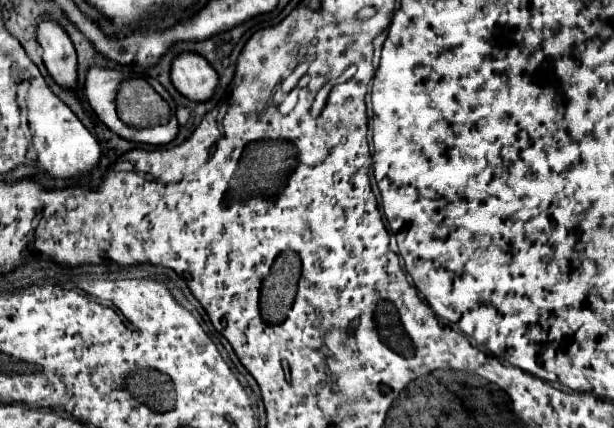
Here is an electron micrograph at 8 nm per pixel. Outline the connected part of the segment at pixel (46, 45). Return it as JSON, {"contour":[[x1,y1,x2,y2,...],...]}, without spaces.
{"contour":[[45,20,37,28,37,40,43,48,43,62,45,62,47,72,51,74,51,78,59,86,65,86,65,90,73,90,73,86,77,86,77,54,75,54,75,48,73,48,69,36,65,34,65,30,57,22]]}

